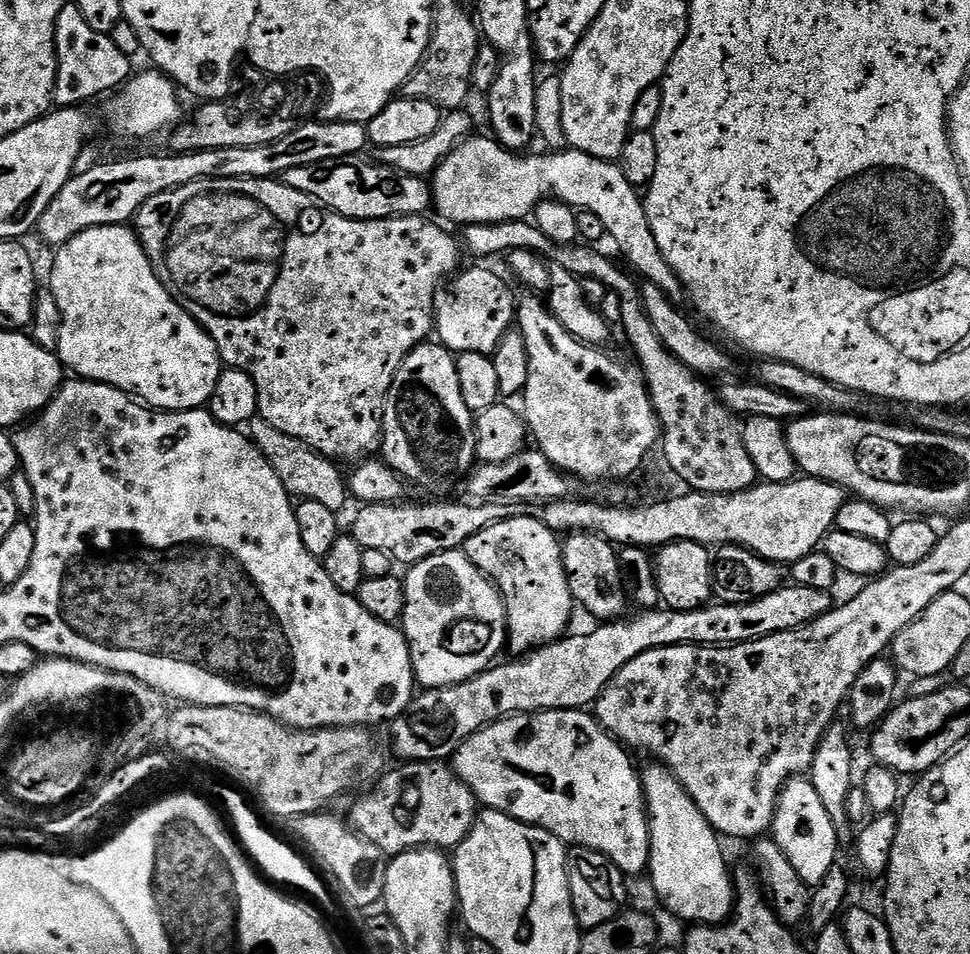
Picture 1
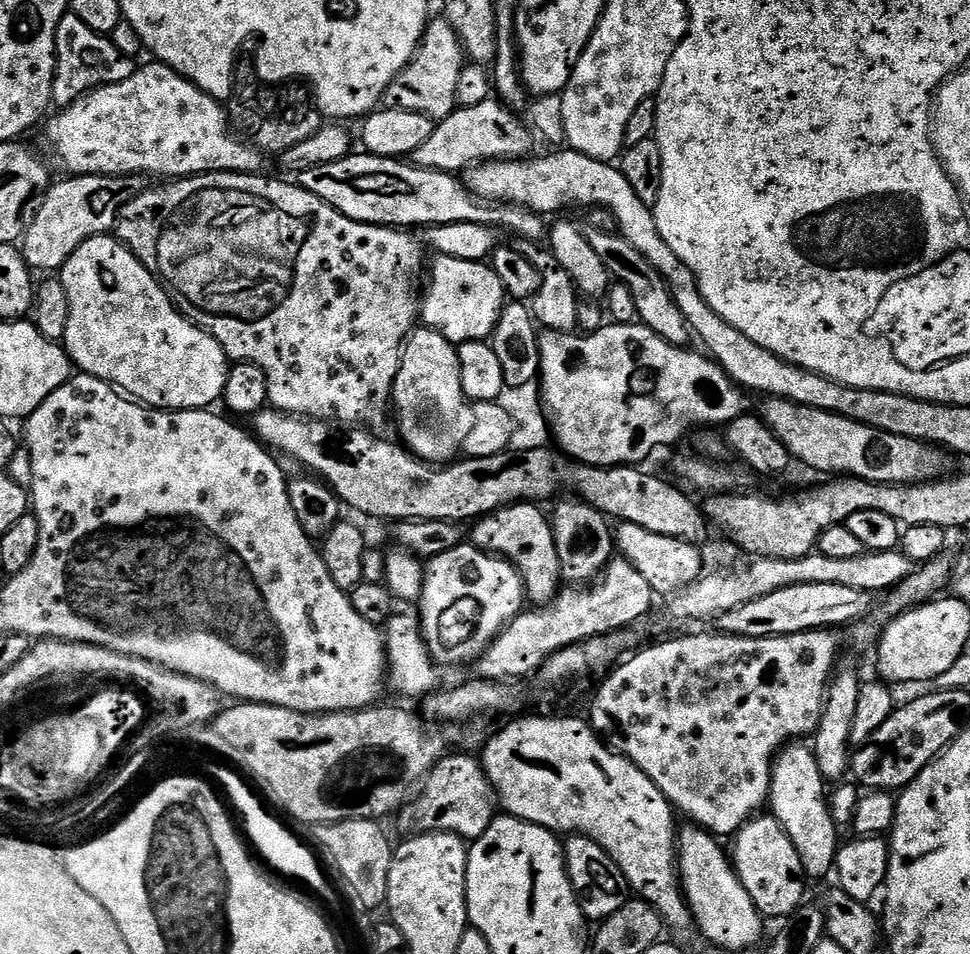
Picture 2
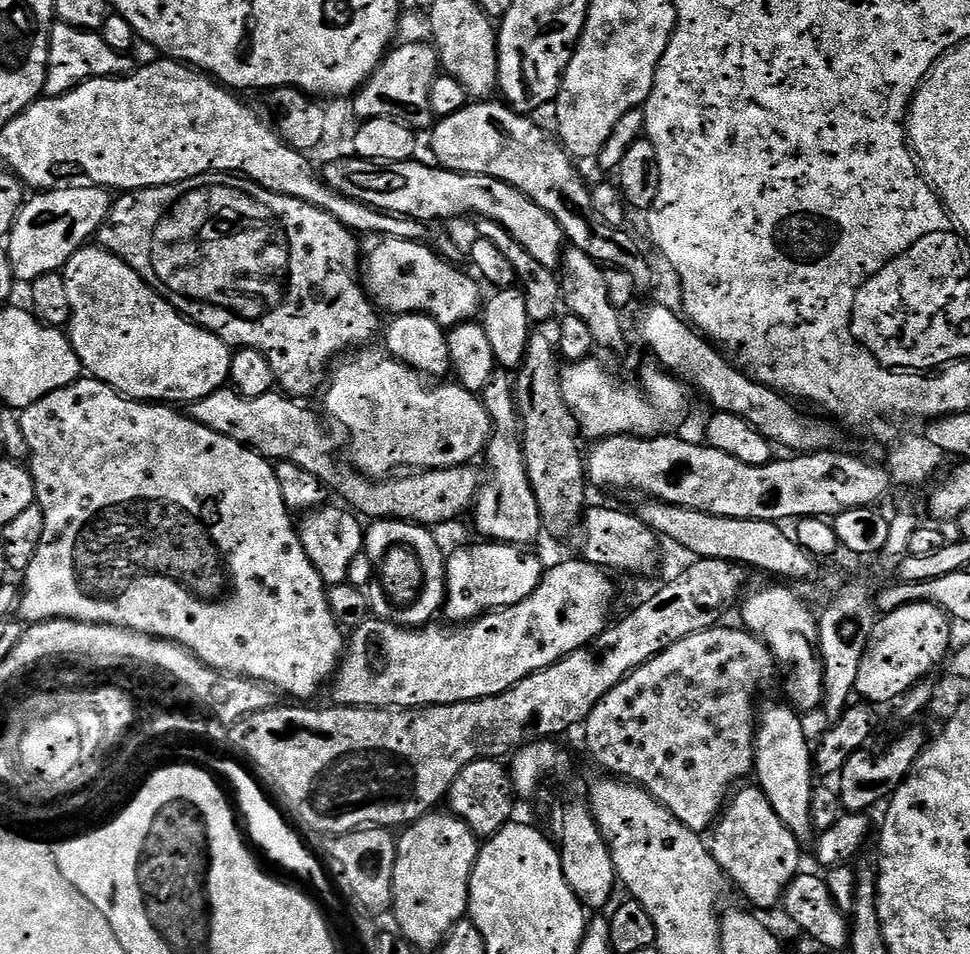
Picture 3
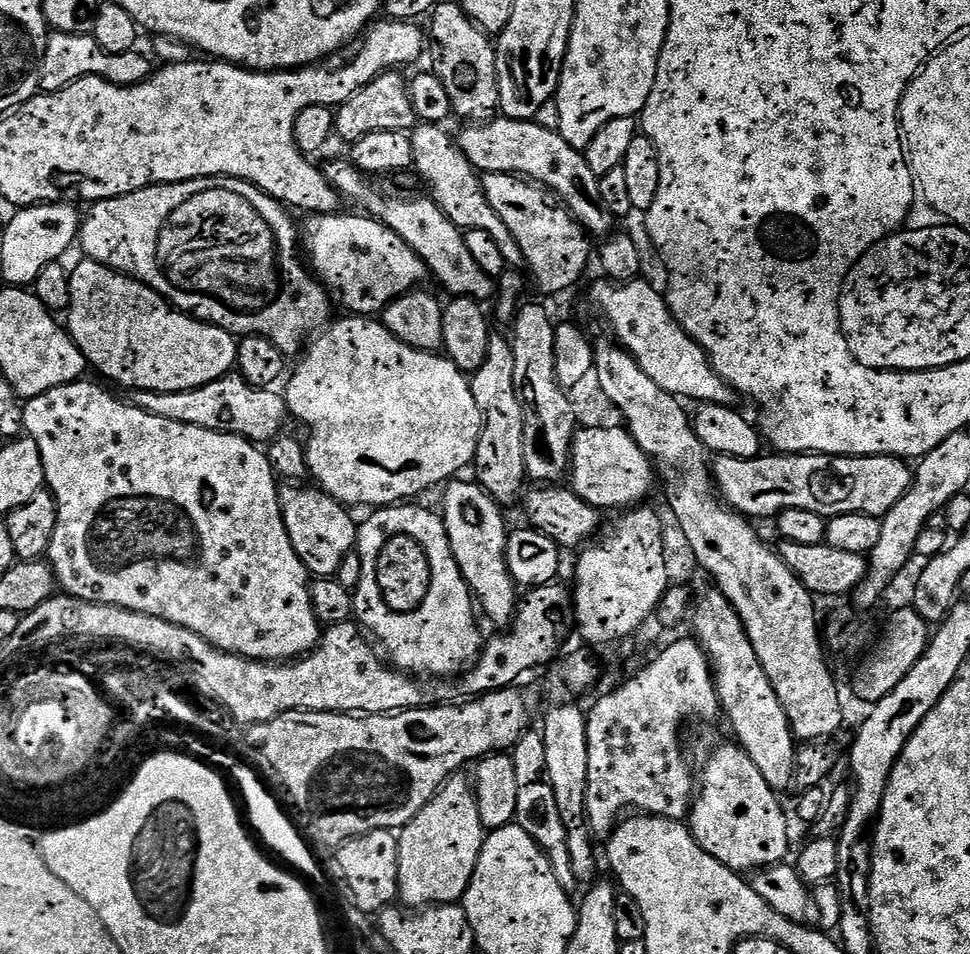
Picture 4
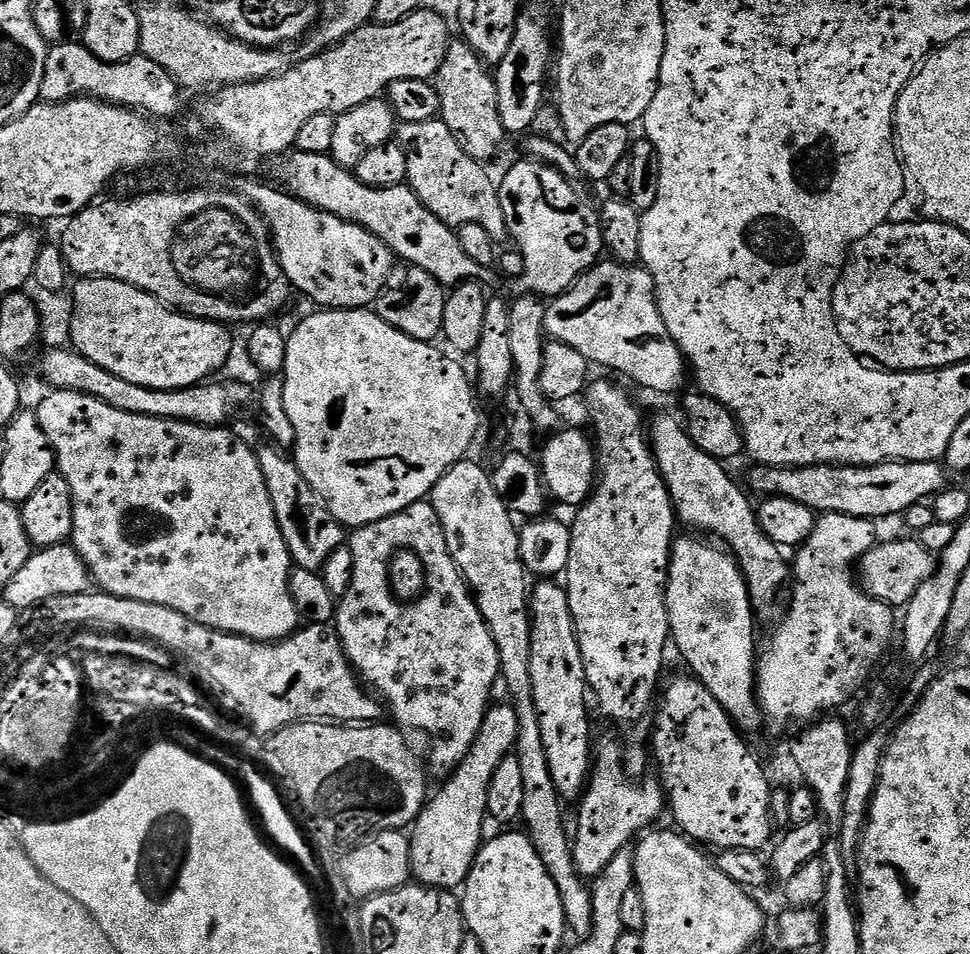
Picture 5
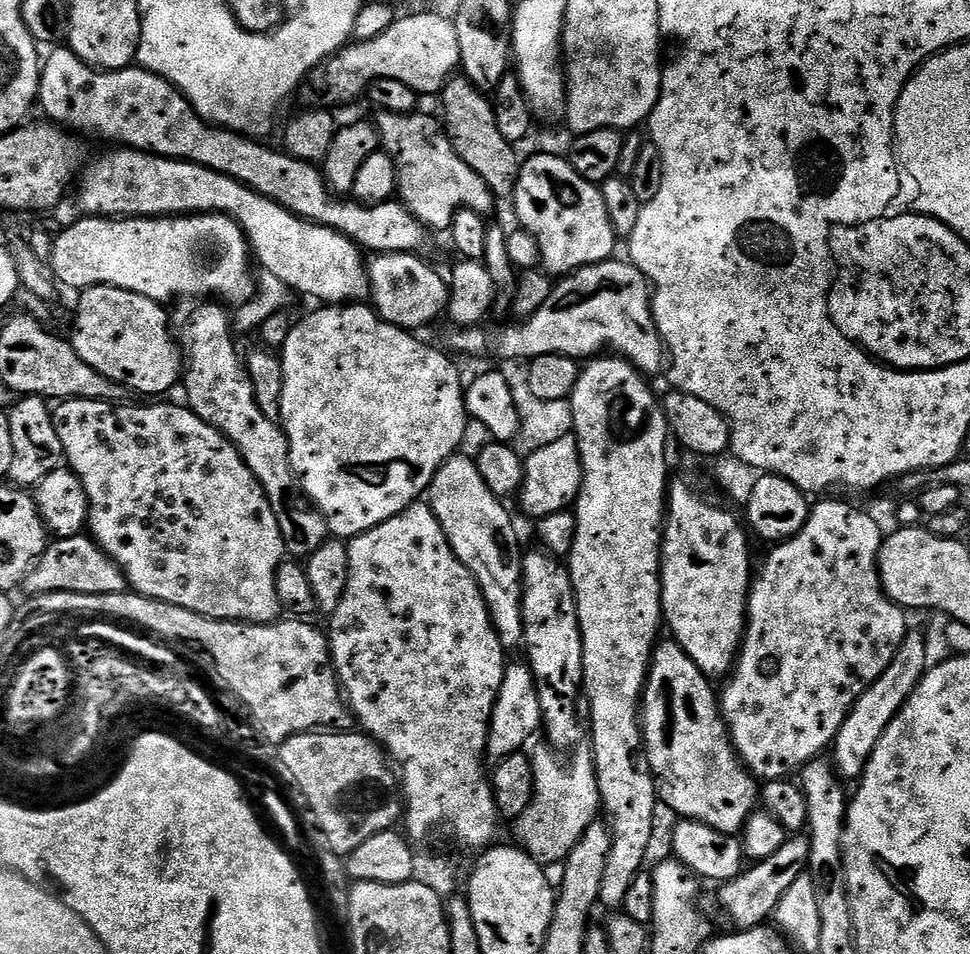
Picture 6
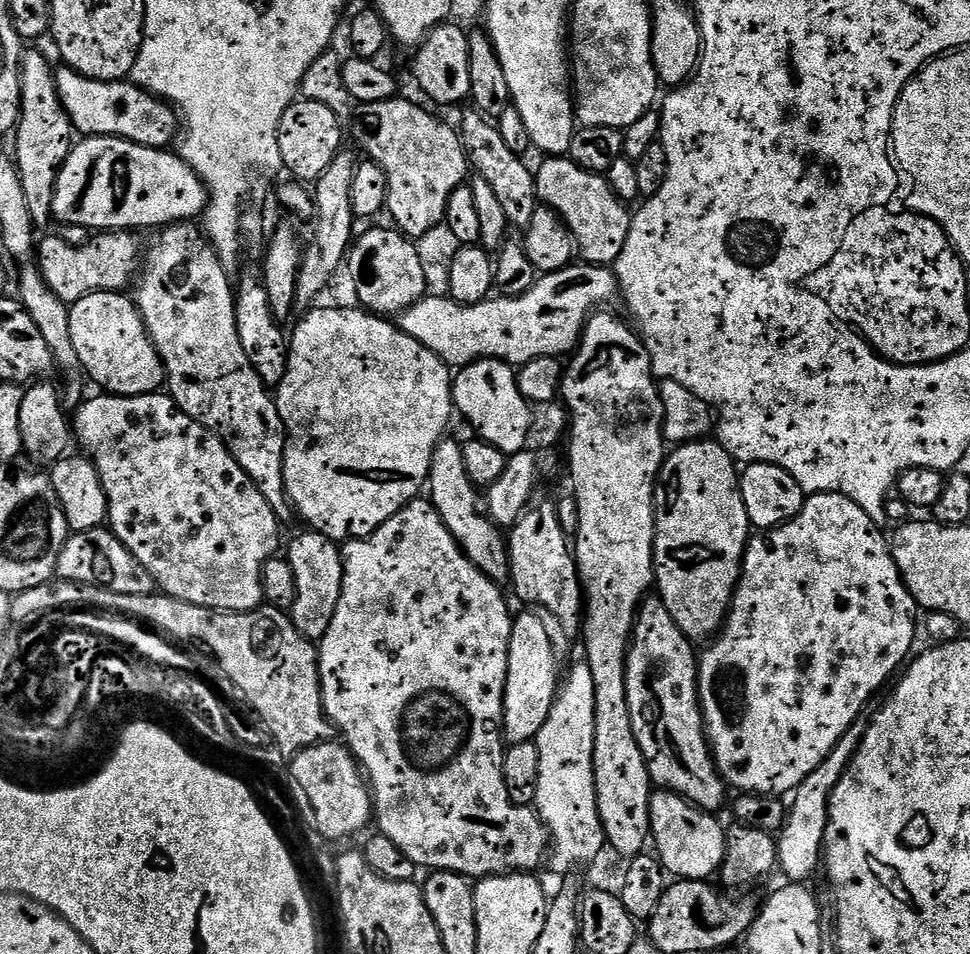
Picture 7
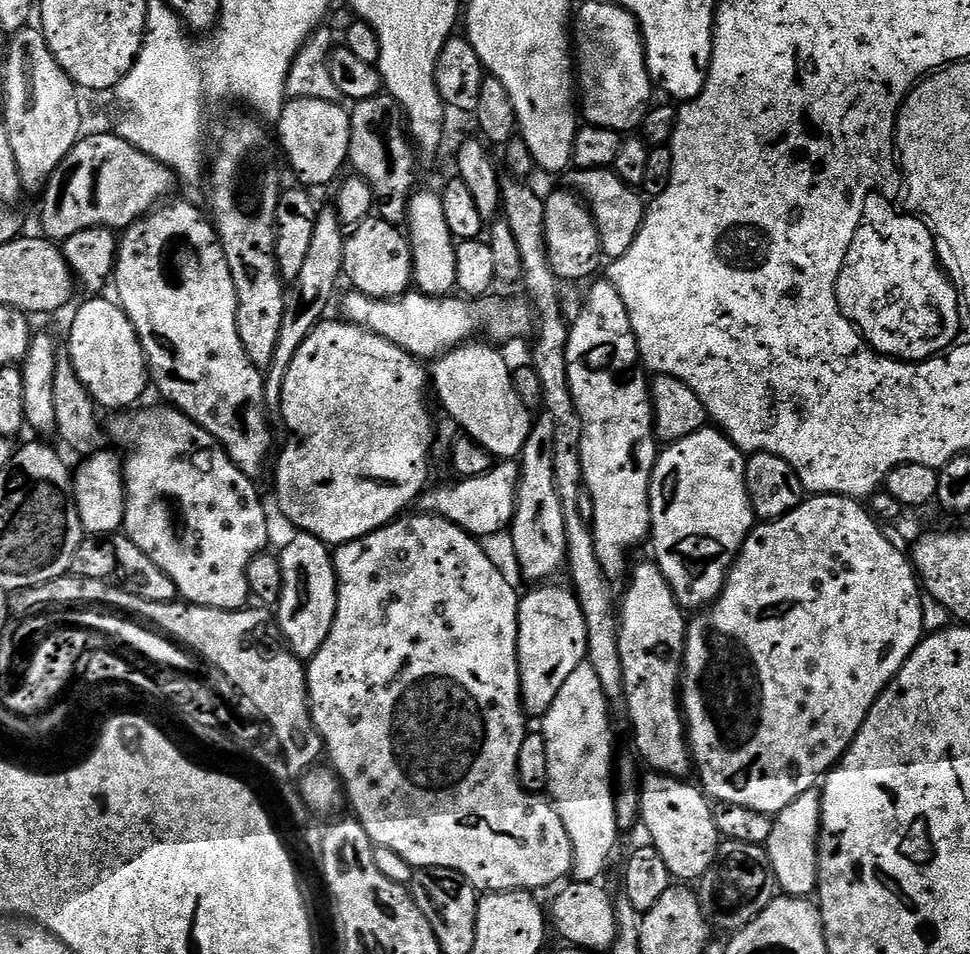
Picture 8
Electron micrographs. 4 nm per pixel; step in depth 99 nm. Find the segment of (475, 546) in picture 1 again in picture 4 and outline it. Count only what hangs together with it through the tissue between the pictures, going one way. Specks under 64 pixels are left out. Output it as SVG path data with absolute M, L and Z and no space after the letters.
M493 335L488 342L486 362L470 376L472 393L484 414L484 429L474 461L475 479L501 506L512 504L516 499L517 503L521 499L528 475L524 465L524 402L516 389L515 369L511 339L507 335Z

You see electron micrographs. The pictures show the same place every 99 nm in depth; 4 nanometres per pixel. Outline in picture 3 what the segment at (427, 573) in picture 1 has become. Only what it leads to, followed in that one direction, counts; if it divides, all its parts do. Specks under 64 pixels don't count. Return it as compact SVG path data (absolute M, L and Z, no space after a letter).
M480 542L473 548L449 551L446 556L446 582L442 616L460 626L498 608L509 608L522 602L539 586L545 571L538 557L527 547L503 542Z

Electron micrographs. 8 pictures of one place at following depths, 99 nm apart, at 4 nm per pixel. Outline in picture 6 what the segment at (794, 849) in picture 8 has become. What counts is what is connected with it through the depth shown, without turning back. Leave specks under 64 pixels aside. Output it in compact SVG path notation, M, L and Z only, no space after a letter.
M916 630L909 631L907 638L898 646L898 654L886 666L886 670L876 681L854 702L854 706L849 710L848 717L842 722L835 740L830 745L830 759L836 766L836 775L841 781L856 782L861 779L874 754L874 746L886 734L886 726L902 710L902 706L914 694L918 682L928 671L930 659L928 660L928 644L924 641L924 636Z

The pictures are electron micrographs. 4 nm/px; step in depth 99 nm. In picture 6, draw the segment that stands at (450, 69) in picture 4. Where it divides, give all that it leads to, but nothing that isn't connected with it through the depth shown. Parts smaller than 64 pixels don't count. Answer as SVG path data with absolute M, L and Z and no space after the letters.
M457 74L449 80L439 92L439 100L440 108L444 111L444 131L448 133L458 158L462 158L462 162L466 162L466 166L470 166L470 170L474 170L474 174L478 174L478 178L490 186L493 196L511 197L516 191L516 175L520 173L521 162L515 157L513 141L502 138L502 130L498 130L493 101L474 87L463 74Z

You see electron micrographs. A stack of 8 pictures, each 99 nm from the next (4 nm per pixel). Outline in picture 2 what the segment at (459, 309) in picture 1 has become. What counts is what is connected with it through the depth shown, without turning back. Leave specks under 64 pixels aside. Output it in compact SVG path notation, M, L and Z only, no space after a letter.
M439 254L431 257L424 300L419 301L418 316L423 327L432 328L457 346L471 340L487 341L495 330L500 312L506 305L502 282L492 268L479 260L463 260Z

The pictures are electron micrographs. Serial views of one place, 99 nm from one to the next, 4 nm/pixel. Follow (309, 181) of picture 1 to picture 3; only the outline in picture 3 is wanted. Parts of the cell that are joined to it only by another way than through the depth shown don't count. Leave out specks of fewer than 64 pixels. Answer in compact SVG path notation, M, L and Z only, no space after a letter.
M419 159L380 163L379 160L332 160L322 168L322 179L338 194L354 198L380 212L393 212L409 220L452 220L473 212L480 220L498 222L521 244L539 264L559 269L566 248L564 228L546 210L505 180L493 176L463 176L431 163L419 164Z

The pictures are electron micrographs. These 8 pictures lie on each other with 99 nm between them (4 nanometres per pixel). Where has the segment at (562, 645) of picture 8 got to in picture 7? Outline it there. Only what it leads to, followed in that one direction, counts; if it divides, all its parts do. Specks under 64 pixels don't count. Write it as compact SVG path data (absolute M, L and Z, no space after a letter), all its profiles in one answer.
M524 610L512 622L502 729L509 745L535 741L542 726L550 718L551 708L555 706L558 689L562 684L562 670L560 672L560 664L556 661L556 648L552 645L552 636L543 619L545 617L535 611Z

